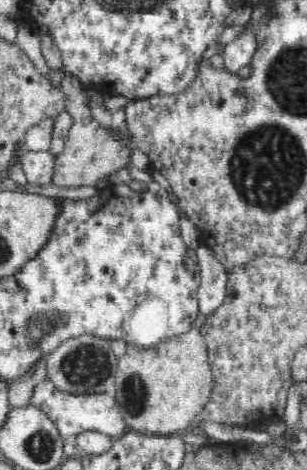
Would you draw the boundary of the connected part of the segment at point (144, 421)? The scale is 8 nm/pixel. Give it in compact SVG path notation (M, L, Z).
M192 325L186 333L152 348L125 344L126 353L117 361L115 400L128 430L156 435L190 431L190 423L208 401L213 385L207 343L201 330Z

